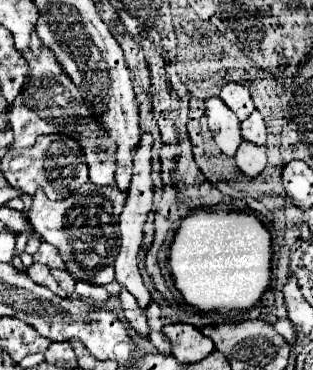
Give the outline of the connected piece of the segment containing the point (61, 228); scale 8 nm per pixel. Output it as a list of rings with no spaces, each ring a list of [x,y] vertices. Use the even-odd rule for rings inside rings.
[[[90,181],[82,187],[82,193],[66,197],[66,201],[50,201],[42,189],[34,193],[28,219],[36,233],[54,247],[58,247],[66,269],[74,279],[106,285],[114,281],[114,261],[118,257],[118,215],[122,213],[124,193],[118,187],[98,187]]]

